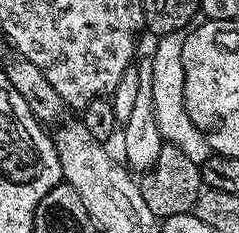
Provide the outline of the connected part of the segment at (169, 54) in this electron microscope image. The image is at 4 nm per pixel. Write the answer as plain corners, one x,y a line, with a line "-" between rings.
176,31
160,36
156,40
157,48
151,54
154,77
152,78
152,101
154,102
155,123
164,142
171,147
178,147
184,156
198,165
206,163
211,154
205,135
191,121
191,113
187,113
185,104
185,78
183,77
183,45
185,31

